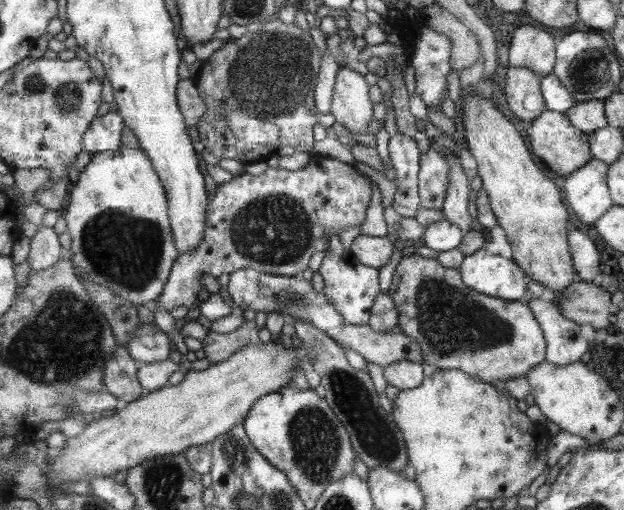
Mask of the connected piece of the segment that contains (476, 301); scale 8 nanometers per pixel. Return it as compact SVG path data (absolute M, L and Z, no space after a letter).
M416 253L402 257L395 267L388 293L394 298L401 314L398 325L405 335L419 343L424 363L437 370L460 369L475 379L491 384L496 379L507 381L525 376L531 368L546 360L545 334L526 300L505 301L479 293L462 281L459 269L444 266L435 258L425 258Z

